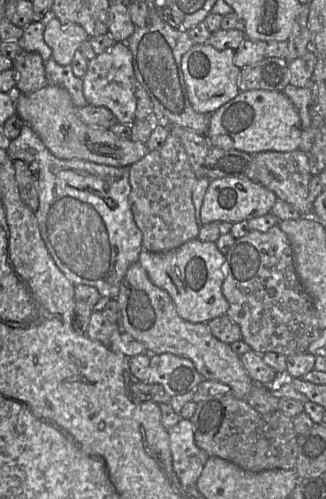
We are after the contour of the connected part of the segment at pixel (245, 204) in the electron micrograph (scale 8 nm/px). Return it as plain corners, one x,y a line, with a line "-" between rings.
220,178
211,180
200,210
203,225
212,222
238,223
269,214
277,201
274,192
257,181
239,178

